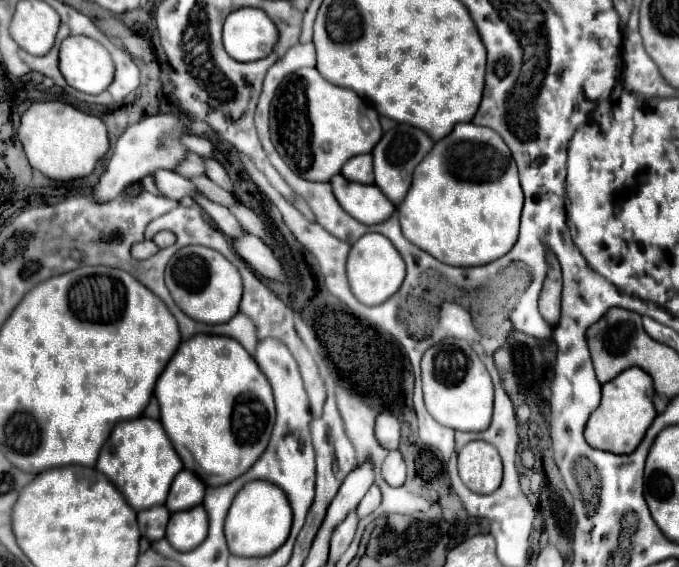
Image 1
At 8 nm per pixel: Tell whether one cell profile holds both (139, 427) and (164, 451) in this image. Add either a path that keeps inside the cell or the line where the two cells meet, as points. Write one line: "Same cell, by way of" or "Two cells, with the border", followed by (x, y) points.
Same cell, by way of (149, 442), (166, 444)

